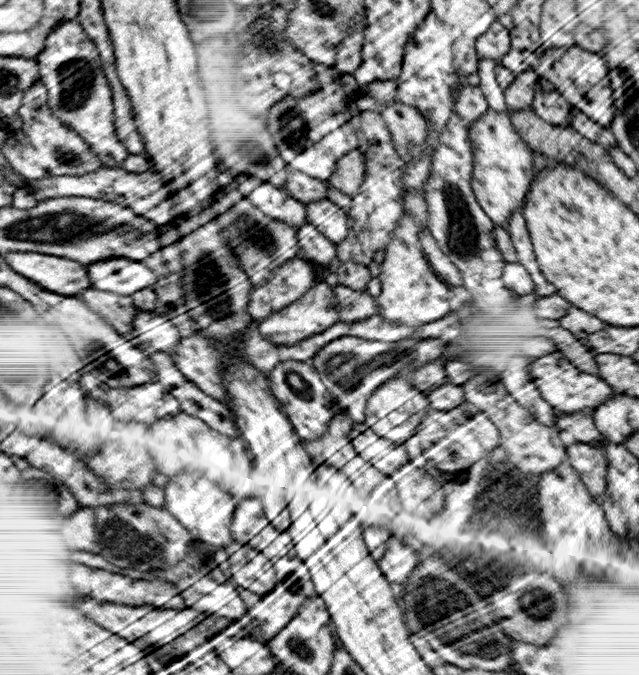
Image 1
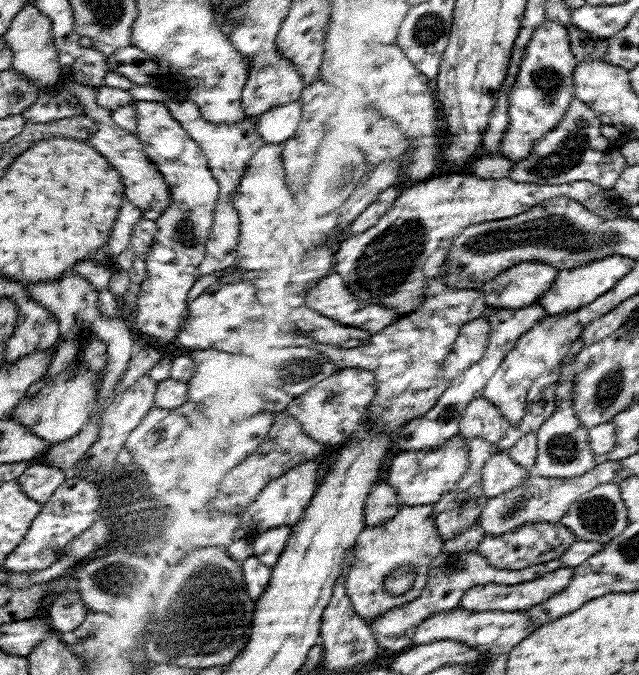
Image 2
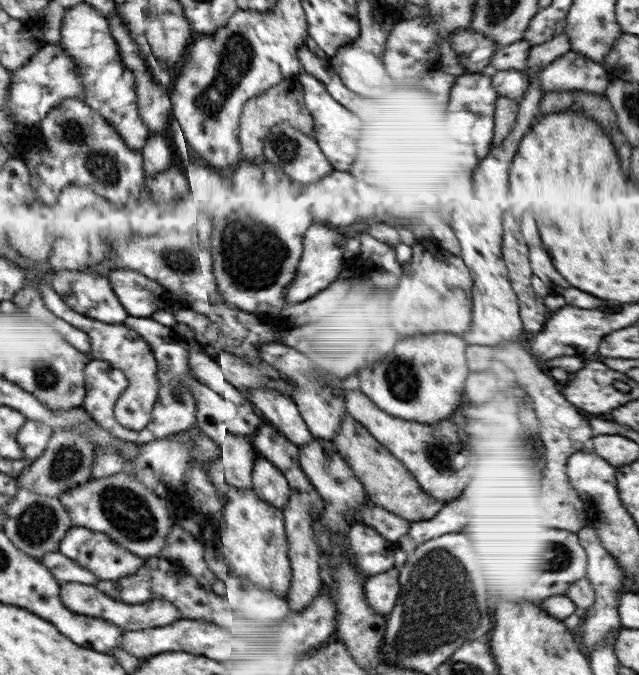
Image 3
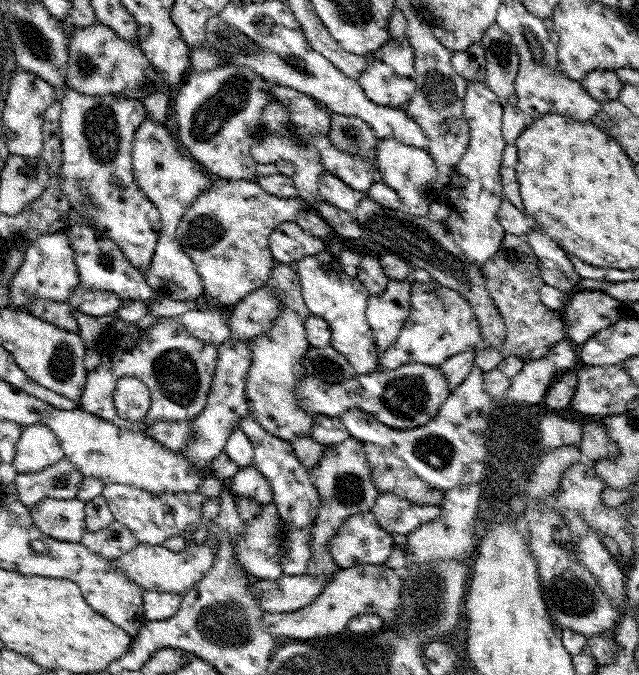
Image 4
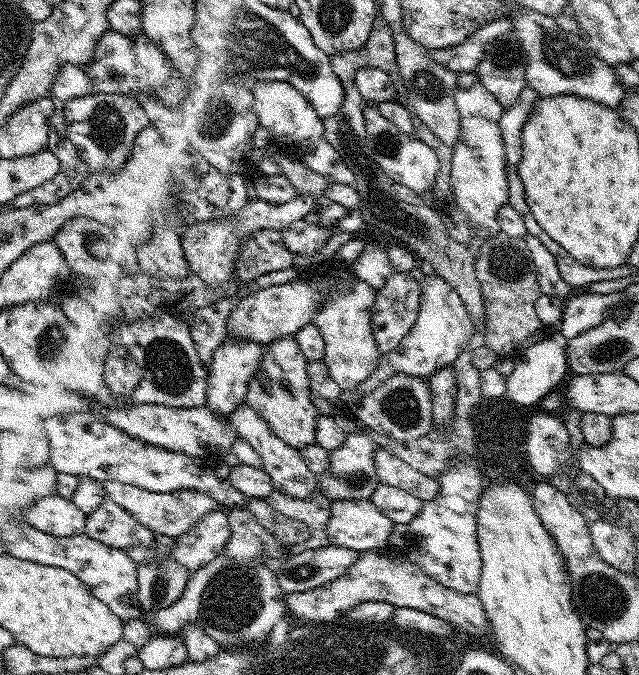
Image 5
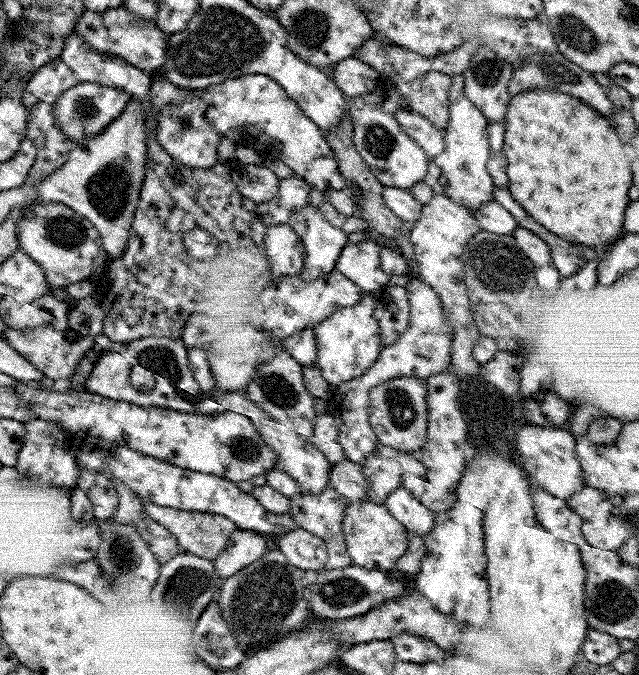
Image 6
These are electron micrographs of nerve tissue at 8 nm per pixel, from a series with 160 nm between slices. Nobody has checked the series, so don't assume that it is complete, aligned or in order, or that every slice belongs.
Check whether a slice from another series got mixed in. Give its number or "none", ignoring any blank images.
none

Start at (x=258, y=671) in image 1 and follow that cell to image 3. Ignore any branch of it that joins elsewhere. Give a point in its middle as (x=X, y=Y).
(x=181, y=674)

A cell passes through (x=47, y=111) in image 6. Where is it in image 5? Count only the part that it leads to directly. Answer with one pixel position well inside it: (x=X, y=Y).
(x=73, y=170)

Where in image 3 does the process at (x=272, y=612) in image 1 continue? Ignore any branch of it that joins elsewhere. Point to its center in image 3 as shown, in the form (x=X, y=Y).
(x=253, y=538)

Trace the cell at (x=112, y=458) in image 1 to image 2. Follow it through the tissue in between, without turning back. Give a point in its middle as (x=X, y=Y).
(x=500, y=473)

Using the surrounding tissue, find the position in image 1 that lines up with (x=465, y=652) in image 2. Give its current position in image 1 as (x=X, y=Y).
(x=191, y=648)

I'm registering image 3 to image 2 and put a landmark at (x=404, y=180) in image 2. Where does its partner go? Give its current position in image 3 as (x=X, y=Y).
(x=225, y=155)

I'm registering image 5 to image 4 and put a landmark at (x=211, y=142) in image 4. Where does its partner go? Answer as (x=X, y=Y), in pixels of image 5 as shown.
(x=215, y=145)

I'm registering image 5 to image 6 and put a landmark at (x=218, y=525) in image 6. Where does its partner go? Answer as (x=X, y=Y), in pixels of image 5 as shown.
(x=198, y=509)

